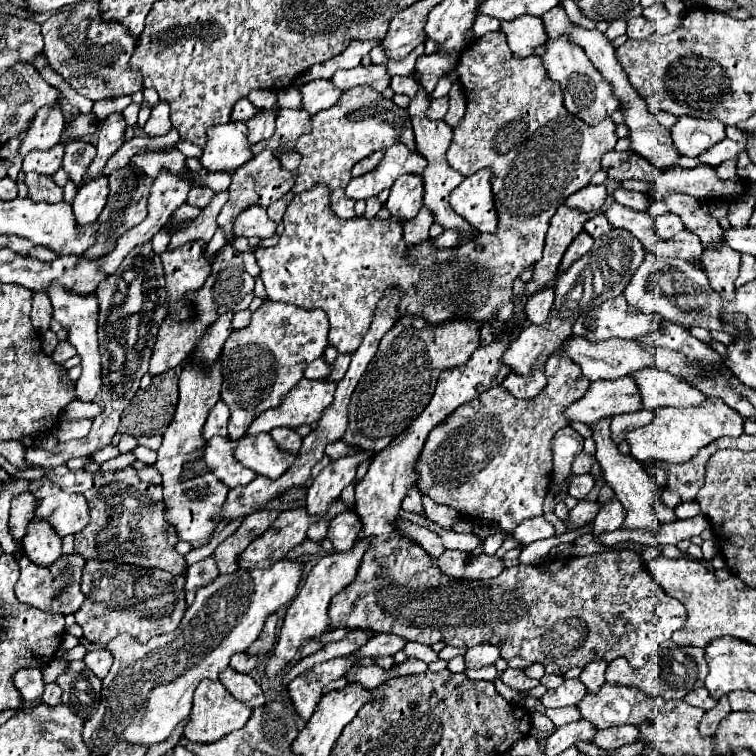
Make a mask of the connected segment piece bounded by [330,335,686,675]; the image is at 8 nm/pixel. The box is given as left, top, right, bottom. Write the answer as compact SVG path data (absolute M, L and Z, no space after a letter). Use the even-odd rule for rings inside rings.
M514 335L494 339L488 347L474 351L470 363L444 371L428 407L386 451L376 453L362 483L356 483L356 515L362 523L356 541L368 539L370 547L356 579L332 597L332 629L372 629L424 645L438 641L454 647L492 643L500 647L502 659L512 669L542 663L546 673L556 675L564 675L572 667L584 669L596 659L610 663L616 657L628 659L632 667L642 667L674 631L684 627L686 609L656 587L636 551L548 559L540 565L504 569L498 579L466 581L444 575L414 539L396 529L402 499L414 485L414 459L418 459L428 431L460 405L504 381L510 367L502 367L500 357L512 339Z

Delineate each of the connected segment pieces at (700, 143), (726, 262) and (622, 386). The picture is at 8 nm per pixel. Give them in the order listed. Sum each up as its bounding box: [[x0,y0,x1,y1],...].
[[672,117,724,157],[700,239,740,301],[566,375,642,425]]

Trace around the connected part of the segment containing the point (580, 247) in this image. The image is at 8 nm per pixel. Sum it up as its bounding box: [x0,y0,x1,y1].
[558,231,594,273]

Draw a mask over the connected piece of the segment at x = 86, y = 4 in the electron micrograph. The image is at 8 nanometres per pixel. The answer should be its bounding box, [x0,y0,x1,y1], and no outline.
[42,1,144,101]

